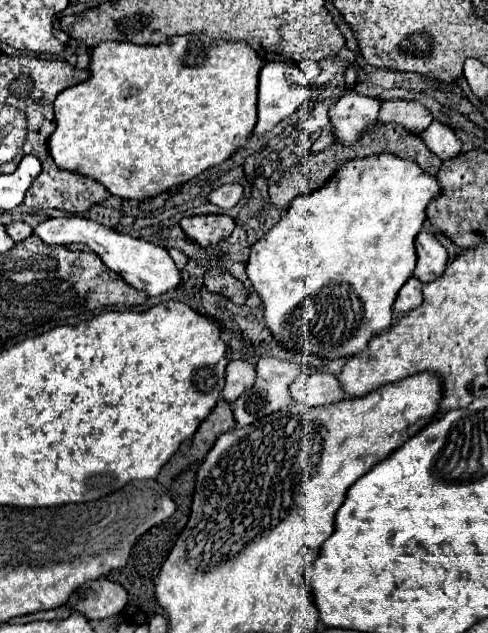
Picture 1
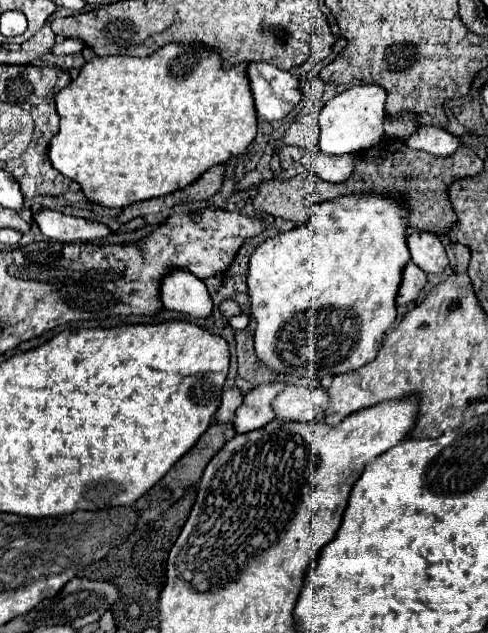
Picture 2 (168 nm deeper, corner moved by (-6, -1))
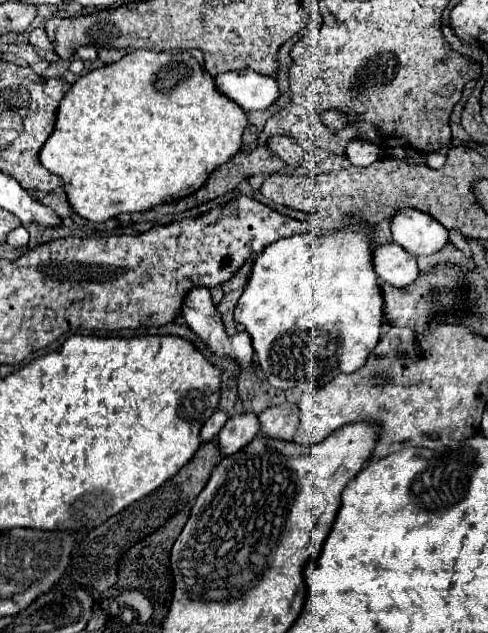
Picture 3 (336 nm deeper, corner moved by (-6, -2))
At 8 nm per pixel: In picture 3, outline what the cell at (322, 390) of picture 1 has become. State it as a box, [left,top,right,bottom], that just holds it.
[259,404,299,440]

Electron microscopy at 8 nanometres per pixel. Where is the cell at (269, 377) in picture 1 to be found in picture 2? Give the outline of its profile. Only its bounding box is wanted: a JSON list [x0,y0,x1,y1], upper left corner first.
[233,383,285,433]

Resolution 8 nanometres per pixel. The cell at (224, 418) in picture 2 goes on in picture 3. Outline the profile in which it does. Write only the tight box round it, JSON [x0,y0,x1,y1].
[201,410,229,442]

